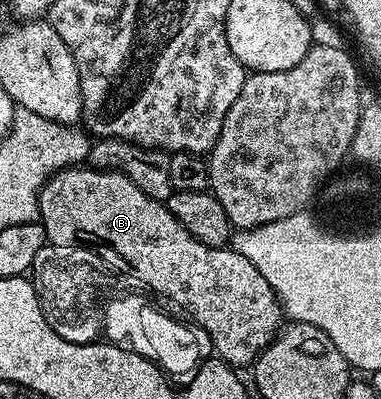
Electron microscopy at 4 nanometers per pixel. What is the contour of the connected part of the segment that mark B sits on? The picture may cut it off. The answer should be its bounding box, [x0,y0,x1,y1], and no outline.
[38,167,284,367]

